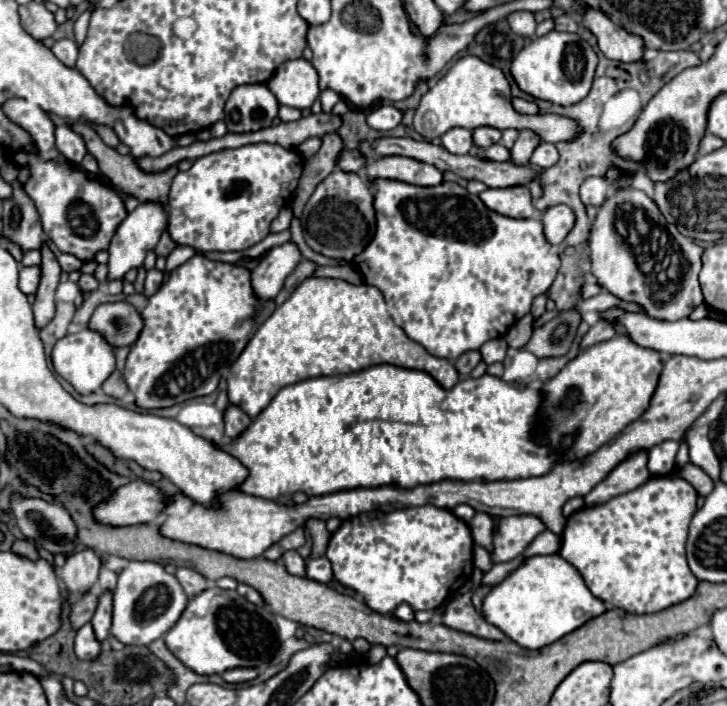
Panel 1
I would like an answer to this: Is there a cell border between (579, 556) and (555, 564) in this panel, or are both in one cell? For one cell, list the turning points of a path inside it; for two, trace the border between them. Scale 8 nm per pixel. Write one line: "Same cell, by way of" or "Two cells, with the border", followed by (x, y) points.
Two cells, with the border (558, 553), (566, 562), (569, 562), (580, 571), (588, 590), (596, 598), (603, 600), (609, 609)

